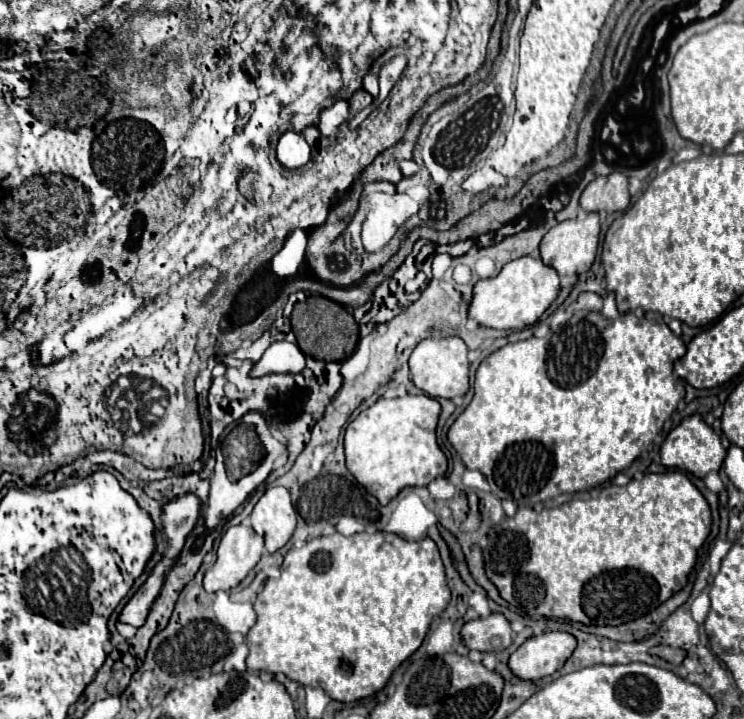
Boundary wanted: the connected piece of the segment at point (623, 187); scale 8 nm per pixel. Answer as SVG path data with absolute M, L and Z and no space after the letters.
M612 173L608 177L596 177L580 197L580 209L586 213L606 211L616 213L624 211L630 203L628 195L628 177L622 173Z

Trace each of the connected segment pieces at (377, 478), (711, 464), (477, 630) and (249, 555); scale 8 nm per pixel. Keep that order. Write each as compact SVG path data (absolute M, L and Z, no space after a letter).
M426 395L378 399L346 427L348 471L382 505L388 505L404 487L426 487L430 481L442 477L448 465L436 443L438 415L440 403Z
M700 415L686 417L676 429L672 429L668 433L668 437L660 449L660 459L662 459L664 467L688 471L700 479L704 479L710 471L718 471L722 461L724 461L724 455L726 455L726 449L722 447L720 437L712 431L712 427L708 427L704 423L704 419Z
M502 613L464 623L460 635L470 651L480 653L500 653L512 645L512 629Z
M248 525L230 527L218 545L218 559L204 573L204 589L216 593L218 589L236 587L260 561L264 539Z

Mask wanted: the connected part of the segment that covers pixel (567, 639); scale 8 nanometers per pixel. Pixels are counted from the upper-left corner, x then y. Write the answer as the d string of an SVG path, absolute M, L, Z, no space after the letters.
M542 633L524 641L508 661L510 671L522 681L538 681L558 671L572 655L576 639L570 633Z

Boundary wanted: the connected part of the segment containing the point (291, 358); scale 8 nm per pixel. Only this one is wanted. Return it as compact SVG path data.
M278 341L266 349L266 353L258 363L254 363L254 367L250 369L250 377L256 379L268 373L280 373L280 369L286 369L286 373L296 375L296 373L302 373L304 367L306 367L306 361L300 347L288 341Z

